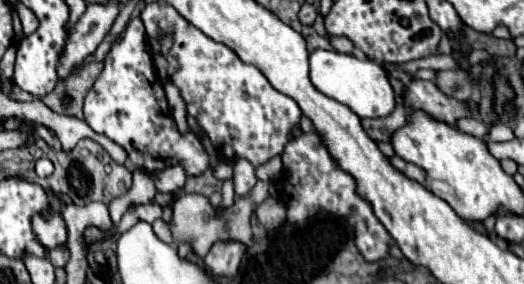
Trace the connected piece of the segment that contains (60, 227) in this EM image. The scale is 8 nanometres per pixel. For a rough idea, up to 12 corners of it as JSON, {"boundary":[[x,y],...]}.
{"boundary":[[56,213],[36,217],[36,237],[46,249],[66,243],[66,225]]}

